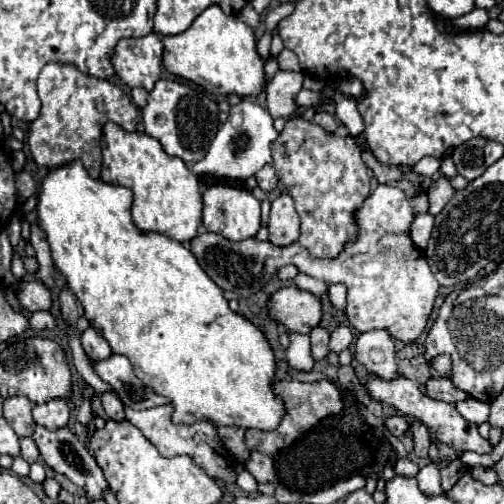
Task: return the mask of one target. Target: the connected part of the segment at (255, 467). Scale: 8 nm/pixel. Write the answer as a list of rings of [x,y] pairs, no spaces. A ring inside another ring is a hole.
[[[251,452],[249,460],[245,462],[245,470],[257,480],[257,482],[273,482],[275,470],[273,460],[261,452]]]

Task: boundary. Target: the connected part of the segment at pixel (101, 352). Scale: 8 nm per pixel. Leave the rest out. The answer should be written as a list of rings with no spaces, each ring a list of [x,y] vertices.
[[[91,326],[81,334],[81,344],[83,344],[83,350],[87,352],[89,360],[93,360],[93,362],[107,360],[113,354],[109,344],[105,342],[105,338]]]

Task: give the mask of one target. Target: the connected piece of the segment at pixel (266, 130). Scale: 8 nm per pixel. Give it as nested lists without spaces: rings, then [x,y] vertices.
[[[241,100],[239,104],[231,106],[229,118],[225,120],[225,124],[215,134],[205,158],[195,162],[193,172],[199,176],[211,174],[215,178],[247,180],[247,178],[255,176],[265,164],[273,162],[271,148],[273,148],[273,142],[277,140],[277,136],[279,136],[279,132],[273,126],[271,114],[255,102]]]

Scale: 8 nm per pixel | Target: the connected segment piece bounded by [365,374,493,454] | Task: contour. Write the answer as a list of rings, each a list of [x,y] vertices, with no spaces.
[[[401,374],[395,376],[393,380],[385,380],[385,378],[379,378],[379,376],[371,376],[371,378],[367,380],[365,388],[367,388],[367,392],[369,392],[369,396],[371,396],[373,400],[395,408],[397,412],[401,412],[401,414],[405,414],[405,416],[415,416],[415,418],[419,418],[419,420],[437,436],[439,442],[445,442],[445,444],[449,444],[449,446],[453,446],[453,448],[457,448],[457,450],[461,450],[461,452],[467,452],[467,450],[477,452],[477,454],[491,454],[491,452],[493,452],[491,442],[489,442],[489,440],[483,440],[483,438],[479,436],[477,424],[467,422],[467,420],[455,410],[453,404],[439,402],[439,400],[433,400],[433,398],[425,396],[425,394],[417,388],[417,384],[415,384],[413,380],[409,380],[409,378],[401,376]]]

